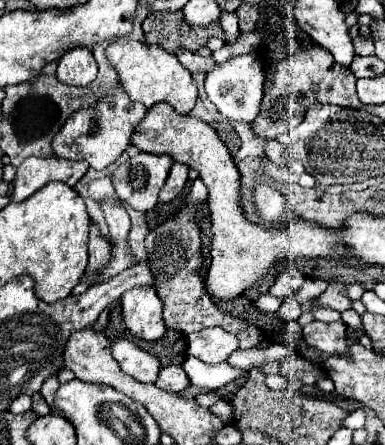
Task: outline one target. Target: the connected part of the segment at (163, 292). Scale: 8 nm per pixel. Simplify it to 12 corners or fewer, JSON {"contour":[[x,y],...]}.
{"contour":[[197,178],[185,206],[145,236],[167,328],[191,334],[221,326],[239,348],[259,328],[215,304],[197,304],[207,188]]}

